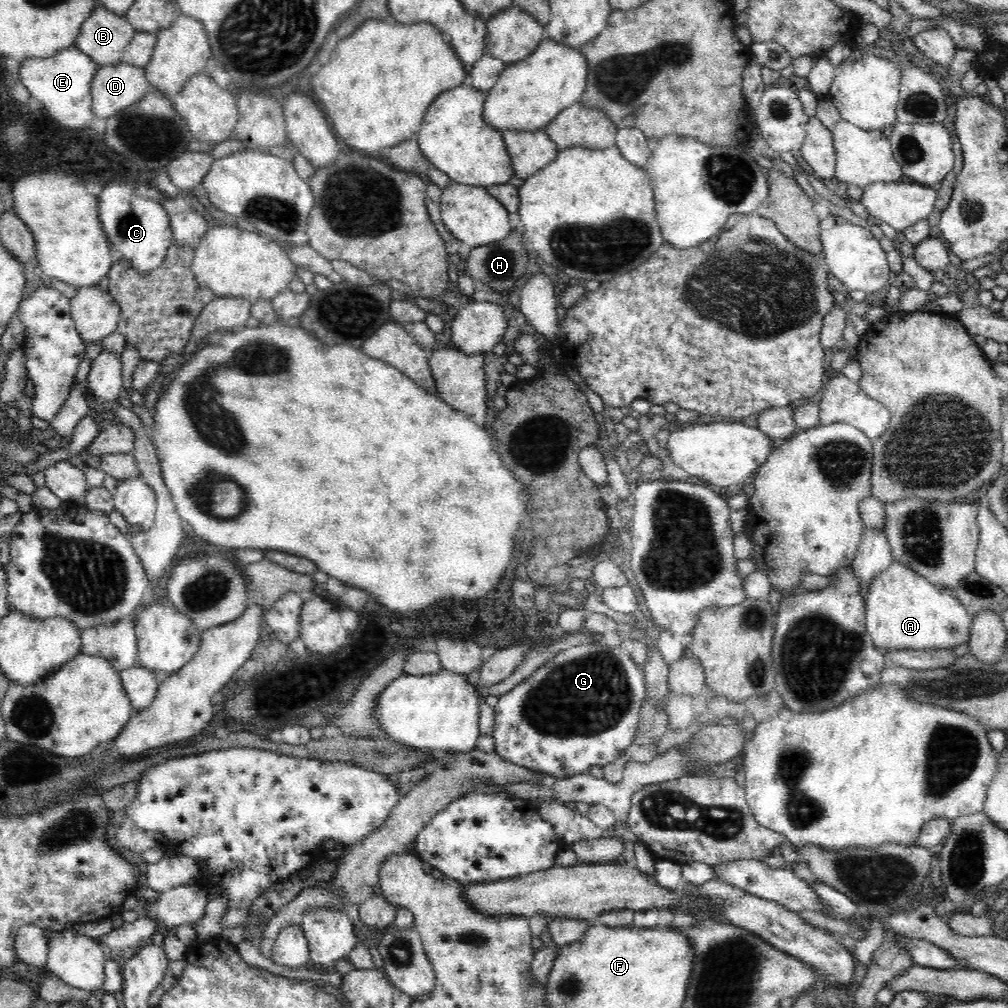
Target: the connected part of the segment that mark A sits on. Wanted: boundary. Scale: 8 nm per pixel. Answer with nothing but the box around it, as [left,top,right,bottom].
[865,561,973,655]

